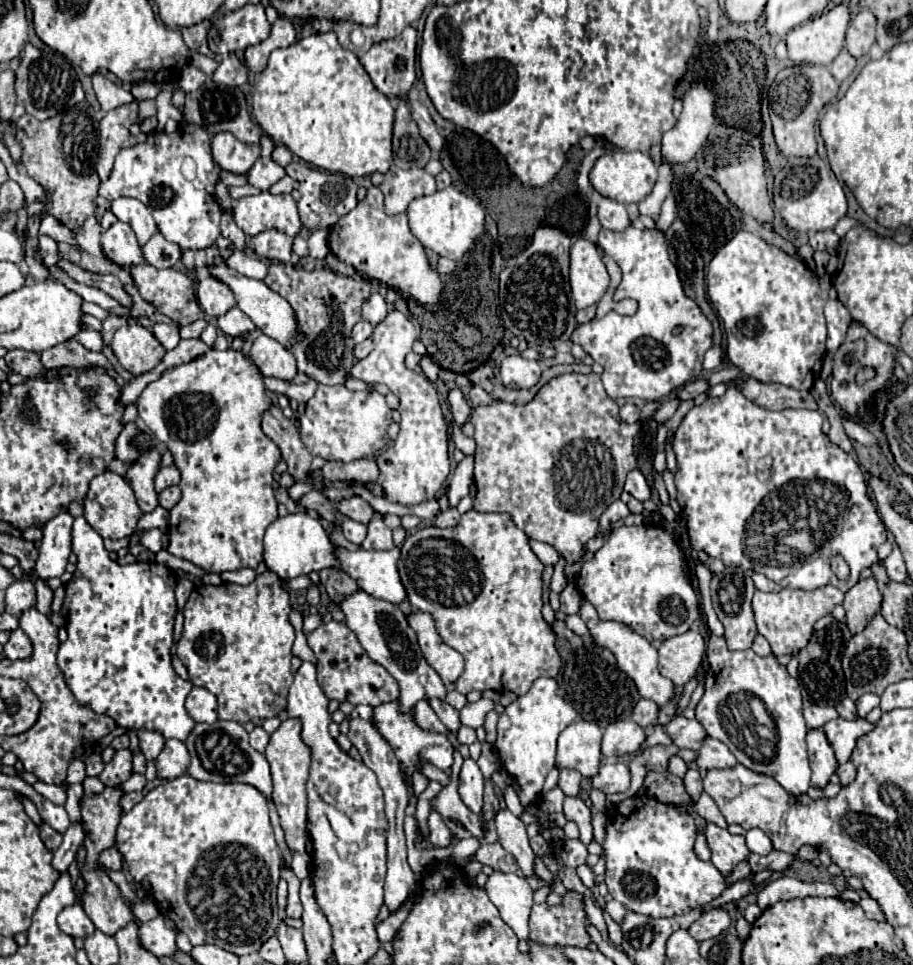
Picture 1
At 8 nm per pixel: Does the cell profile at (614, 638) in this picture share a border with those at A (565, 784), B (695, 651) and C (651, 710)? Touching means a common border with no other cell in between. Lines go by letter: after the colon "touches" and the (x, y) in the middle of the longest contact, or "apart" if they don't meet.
A: apart
B: touches (664, 675)
C: touches (651, 701)

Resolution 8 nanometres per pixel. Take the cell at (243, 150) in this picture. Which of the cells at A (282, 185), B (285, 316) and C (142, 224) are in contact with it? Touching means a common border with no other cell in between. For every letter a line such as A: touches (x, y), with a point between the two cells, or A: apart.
A: apart
B: apart
C: apart

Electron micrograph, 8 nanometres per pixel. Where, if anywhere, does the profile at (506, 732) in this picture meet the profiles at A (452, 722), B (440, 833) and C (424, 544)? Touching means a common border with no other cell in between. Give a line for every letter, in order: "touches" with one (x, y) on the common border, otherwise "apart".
A: apart
B: apart
C: touches (534, 681)

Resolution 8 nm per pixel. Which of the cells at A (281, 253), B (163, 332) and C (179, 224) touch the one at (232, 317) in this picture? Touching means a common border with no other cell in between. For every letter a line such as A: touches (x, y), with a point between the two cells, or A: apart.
A: apart
B: apart
C: apart

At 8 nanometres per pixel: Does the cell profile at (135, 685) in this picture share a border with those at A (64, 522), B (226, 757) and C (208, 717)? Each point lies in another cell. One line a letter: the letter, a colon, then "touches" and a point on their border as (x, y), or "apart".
A: touches (72, 535)
B: touches (190, 731)
C: touches (186, 709)

